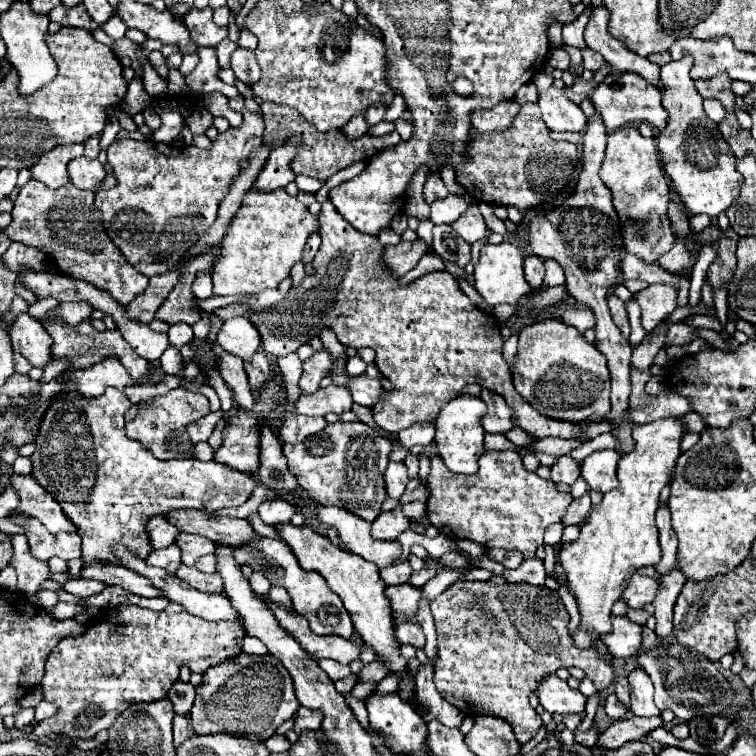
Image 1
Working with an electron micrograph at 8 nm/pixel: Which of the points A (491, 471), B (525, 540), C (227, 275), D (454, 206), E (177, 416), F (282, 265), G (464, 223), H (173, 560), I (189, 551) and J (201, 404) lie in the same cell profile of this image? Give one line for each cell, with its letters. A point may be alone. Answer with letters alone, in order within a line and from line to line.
A B
C F
D
E J
G
H
I

